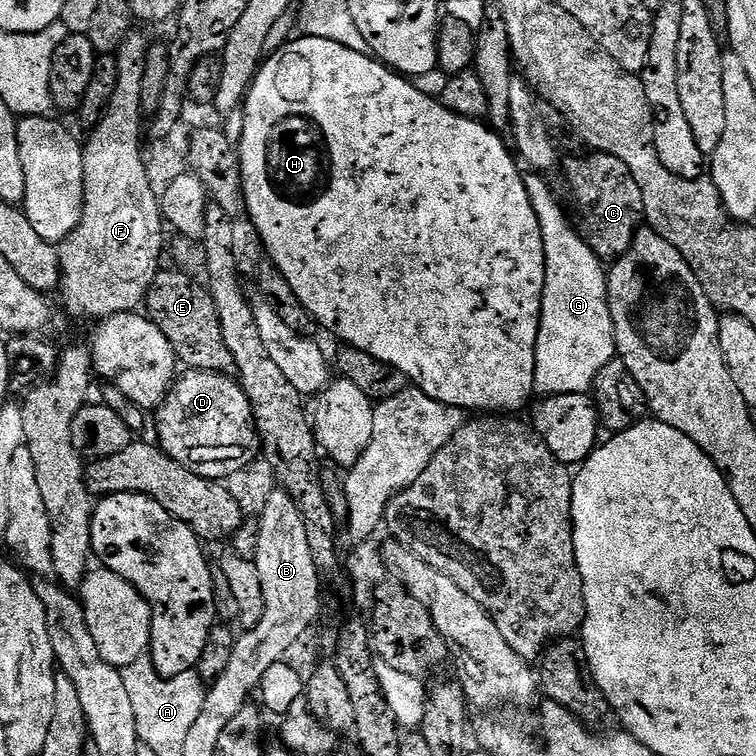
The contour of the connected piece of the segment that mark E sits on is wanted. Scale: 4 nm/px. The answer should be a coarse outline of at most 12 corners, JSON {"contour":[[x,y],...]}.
{"contour":[[162,270],[146,315],[185,369],[235,369],[201,281]]}

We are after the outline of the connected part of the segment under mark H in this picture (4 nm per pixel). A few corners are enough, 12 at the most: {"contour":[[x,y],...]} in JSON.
{"contour":[[289,114],[264,143],[264,177],[291,208],[332,196],[336,156],[316,116]]}

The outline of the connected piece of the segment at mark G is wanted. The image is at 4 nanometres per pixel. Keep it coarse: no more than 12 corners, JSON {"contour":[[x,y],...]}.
{"contour":[[540,174],[541,397],[588,394],[617,355],[608,277]]}

